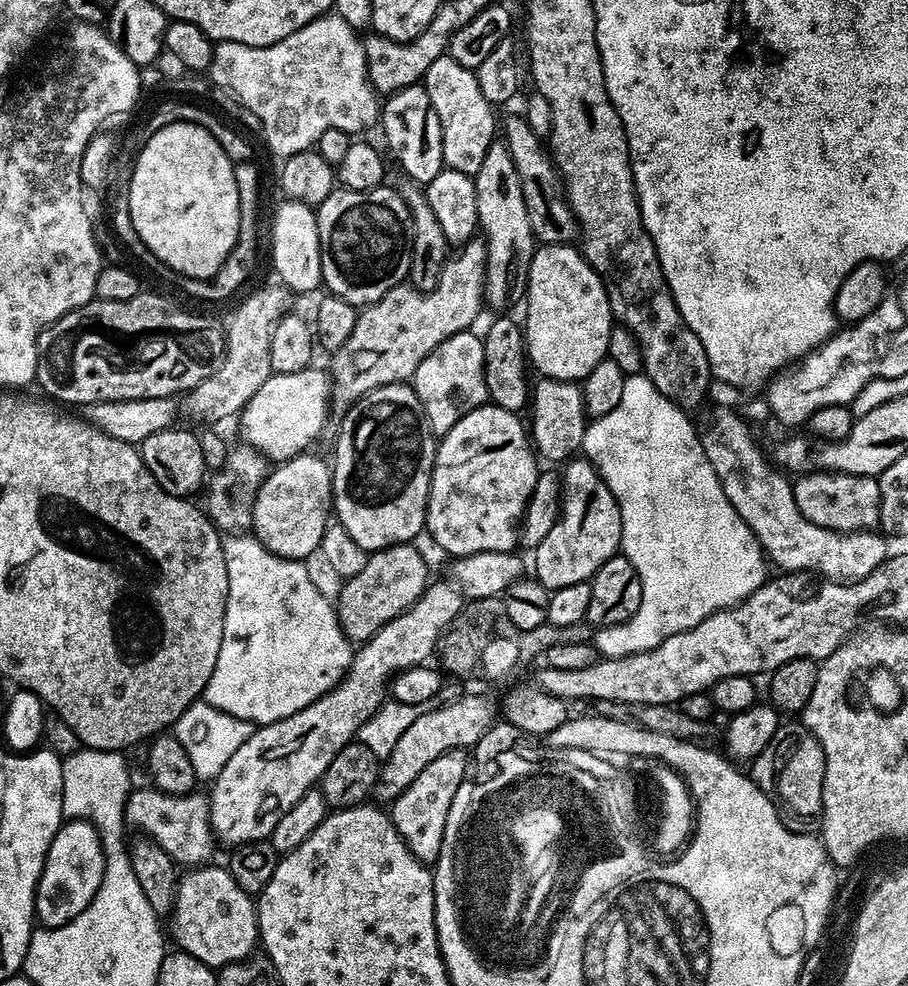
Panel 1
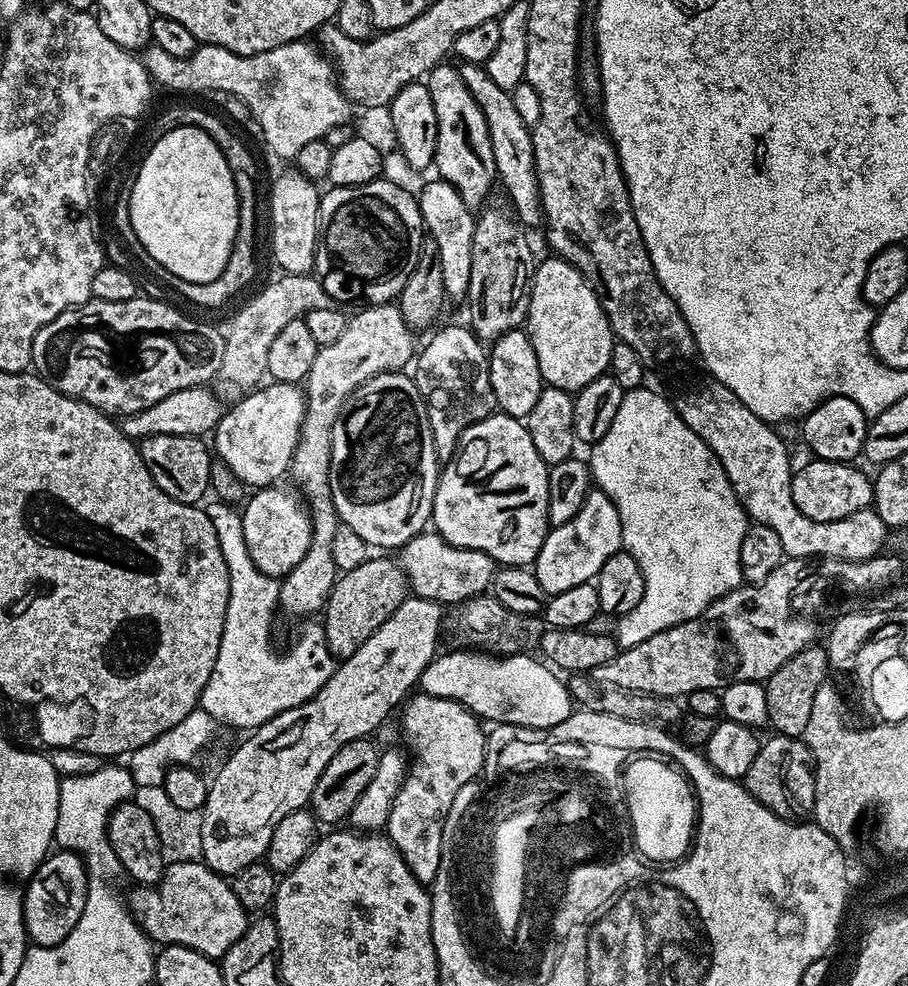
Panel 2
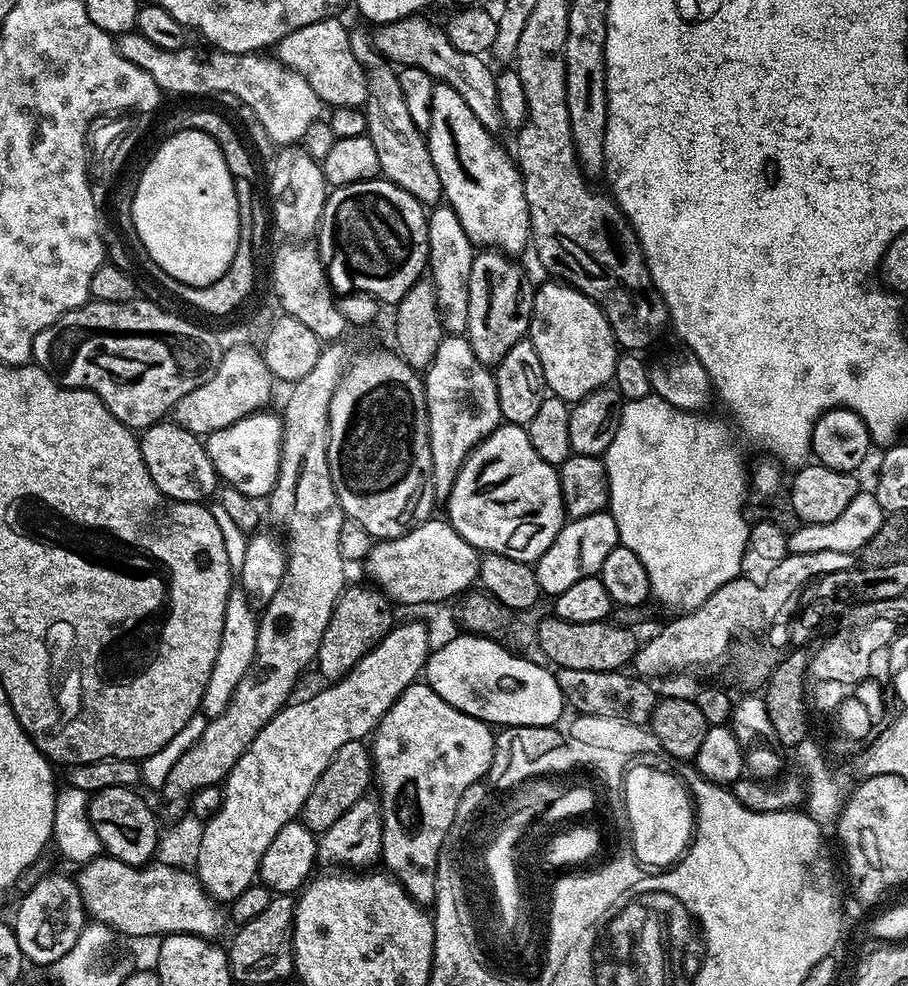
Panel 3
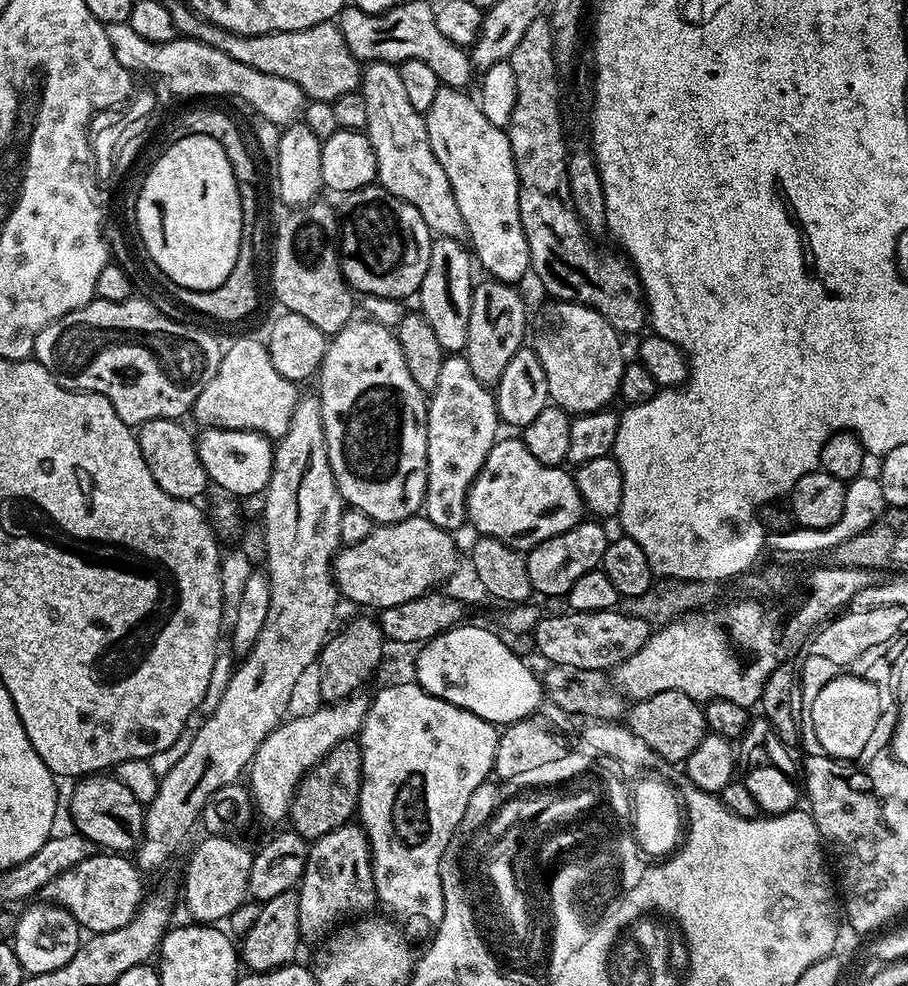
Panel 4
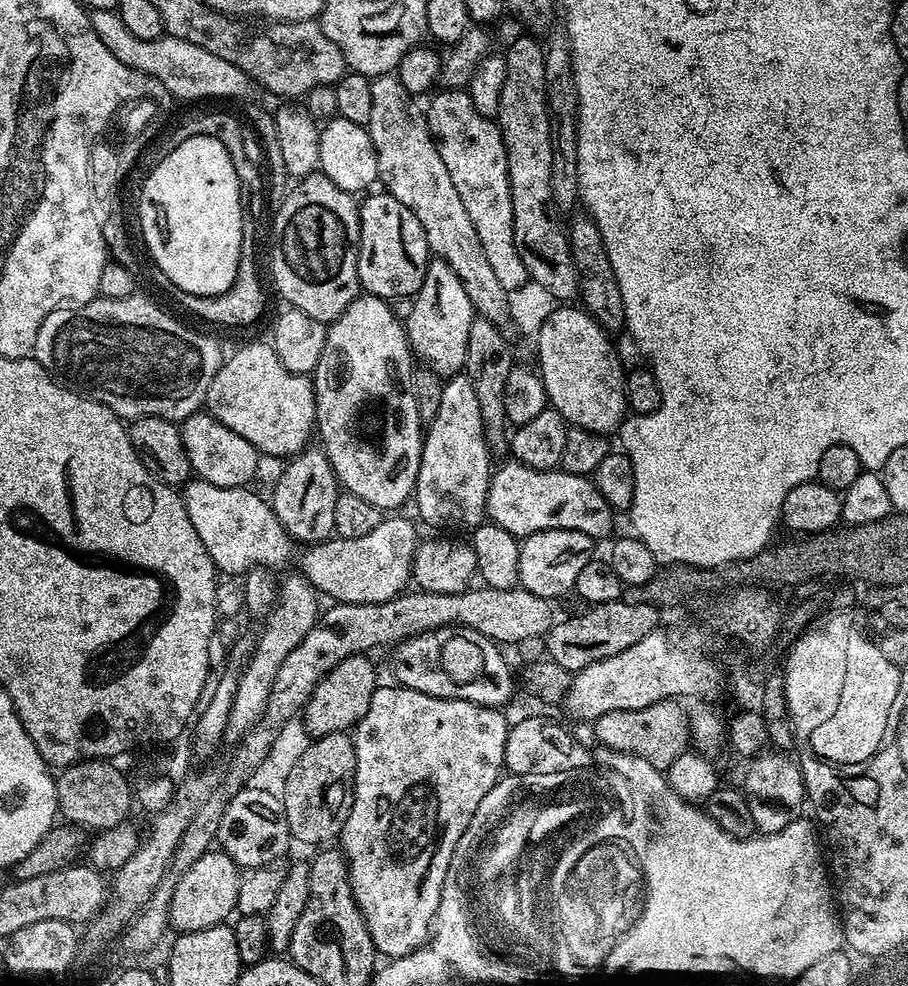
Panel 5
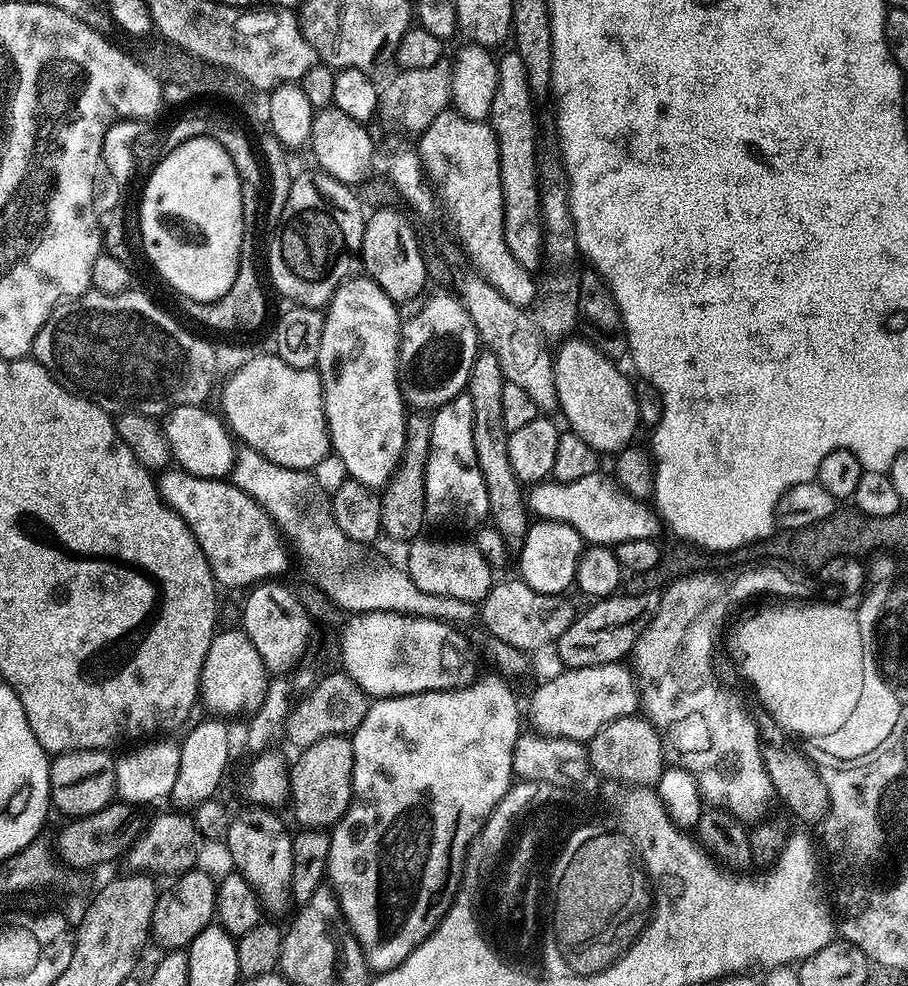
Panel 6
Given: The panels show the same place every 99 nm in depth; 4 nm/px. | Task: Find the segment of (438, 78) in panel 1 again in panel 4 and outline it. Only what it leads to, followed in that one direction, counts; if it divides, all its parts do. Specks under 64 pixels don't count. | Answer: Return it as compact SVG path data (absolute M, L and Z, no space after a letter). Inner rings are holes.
M440 87L434 94L434 102L424 116L426 130L430 138L430 146L442 162L442 170L446 170L446 178L450 178L450 186L454 190L454 198L458 202L458 210L462 210L462 222L470 245L471 255L475 263L485 268L487 275L503 284L519 285L520 279L529 275L532 263L530 250L526 246L526 234L522 230L522 218L518 210L518 194L520 183L514 166L514 154L510 150L510 138L507 131L494 122L489 122L486 114L482 114L479 103L468 97L467 91L458 88Z

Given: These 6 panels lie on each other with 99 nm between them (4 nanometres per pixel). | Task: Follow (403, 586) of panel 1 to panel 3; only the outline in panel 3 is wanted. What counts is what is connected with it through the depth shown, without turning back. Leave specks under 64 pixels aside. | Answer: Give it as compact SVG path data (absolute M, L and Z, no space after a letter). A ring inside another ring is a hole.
M356 584L353 588L352 585L345 587L344 593L340 595L330 614L326 634L322 634L322 642L318 646L318 654L314 661L314 668L325 676L325 681L335 682L350 674L350 670L354 670L358 661L394 626L393 601L379 588L364 584Z

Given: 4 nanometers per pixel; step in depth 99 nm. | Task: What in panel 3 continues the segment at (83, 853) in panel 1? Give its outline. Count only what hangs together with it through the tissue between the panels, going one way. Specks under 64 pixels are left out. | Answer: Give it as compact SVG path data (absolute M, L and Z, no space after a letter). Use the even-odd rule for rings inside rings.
M44 874L35 881L36 885L25 894L16 908L14 931L25 961L51 966L58 962L78 942L86 923L84 903L75 879L69 876Z

